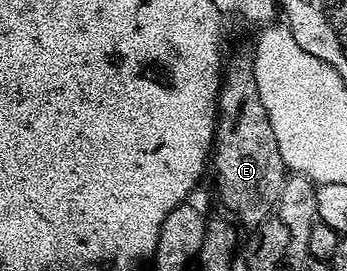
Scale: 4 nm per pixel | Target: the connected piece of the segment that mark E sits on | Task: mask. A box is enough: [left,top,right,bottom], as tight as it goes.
[211,51,287,230]

